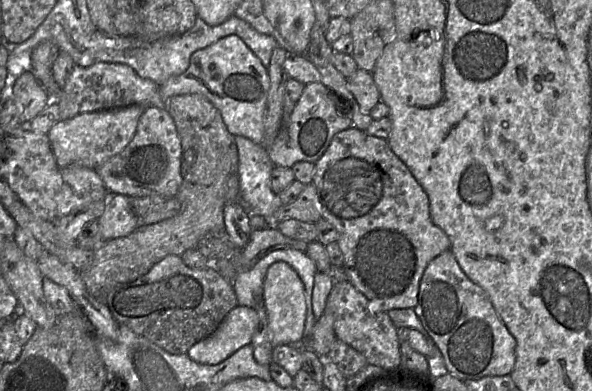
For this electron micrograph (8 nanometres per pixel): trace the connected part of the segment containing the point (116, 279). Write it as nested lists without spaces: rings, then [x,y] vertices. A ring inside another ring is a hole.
[[[197,93],[172,96],[165,107],[173,117],[182,146],[182,183],[175,196],[181,209],[173,217],[151,225],[140,225],[130,234],[108,241],[95,249],[91,264],[80,273],[88,292],[104,303],[111,287],[138,279],[168,255],[181,256],[186,250],[197,248],[199,240],[209,233],[224,231],[225,206],[240,201],[238,149],[235,136],[228,131],[220,111],[205,96]]]

